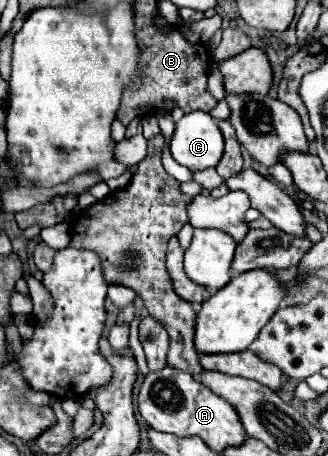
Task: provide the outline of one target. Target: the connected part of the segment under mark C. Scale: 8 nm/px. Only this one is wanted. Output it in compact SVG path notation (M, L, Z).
M190 112L176 122L170 142L174 160L192 172L216 166L222 158L224 138L208 112Z

